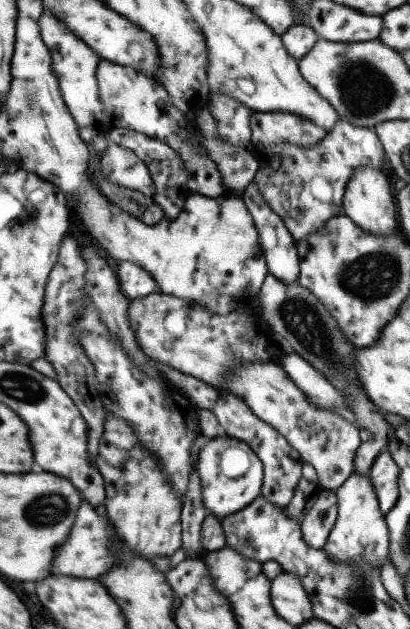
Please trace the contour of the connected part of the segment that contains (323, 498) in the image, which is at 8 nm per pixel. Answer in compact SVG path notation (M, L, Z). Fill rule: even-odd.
M323 489L300 523L302 541L312 549L323 549L336 516L336 492Z

